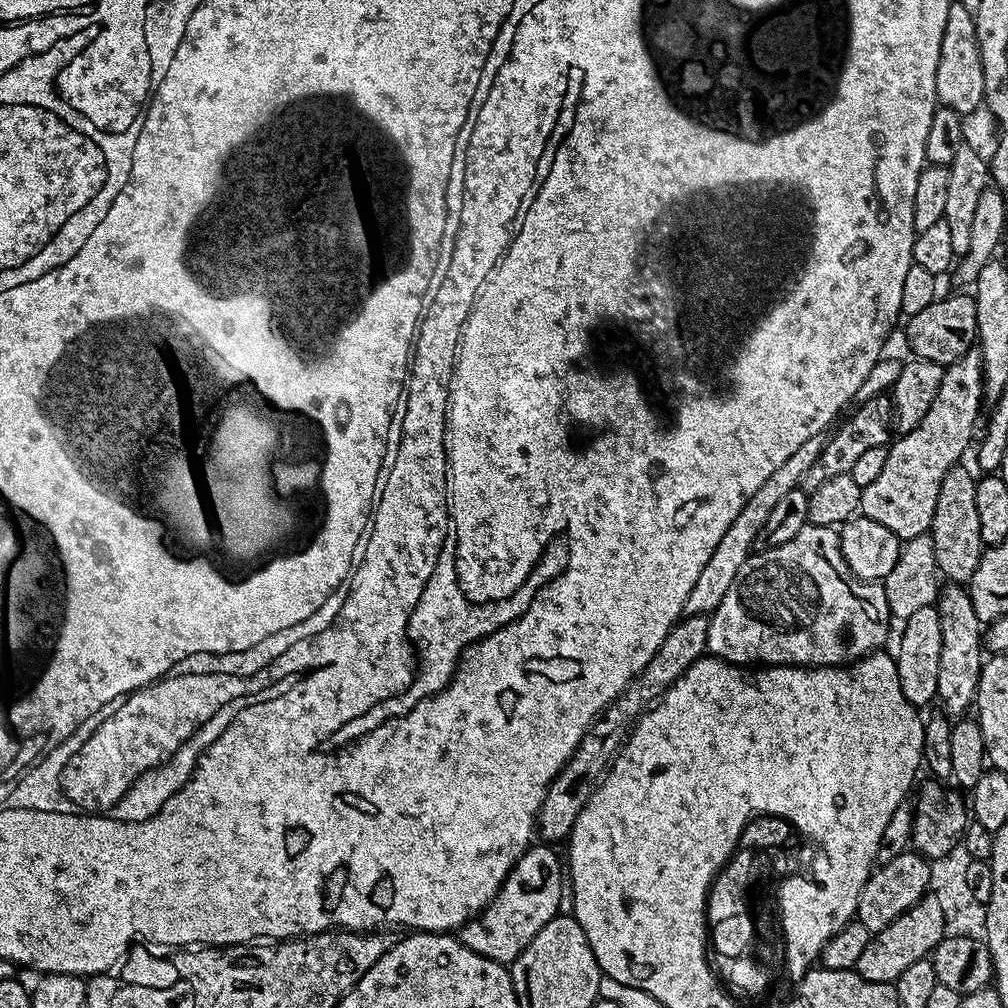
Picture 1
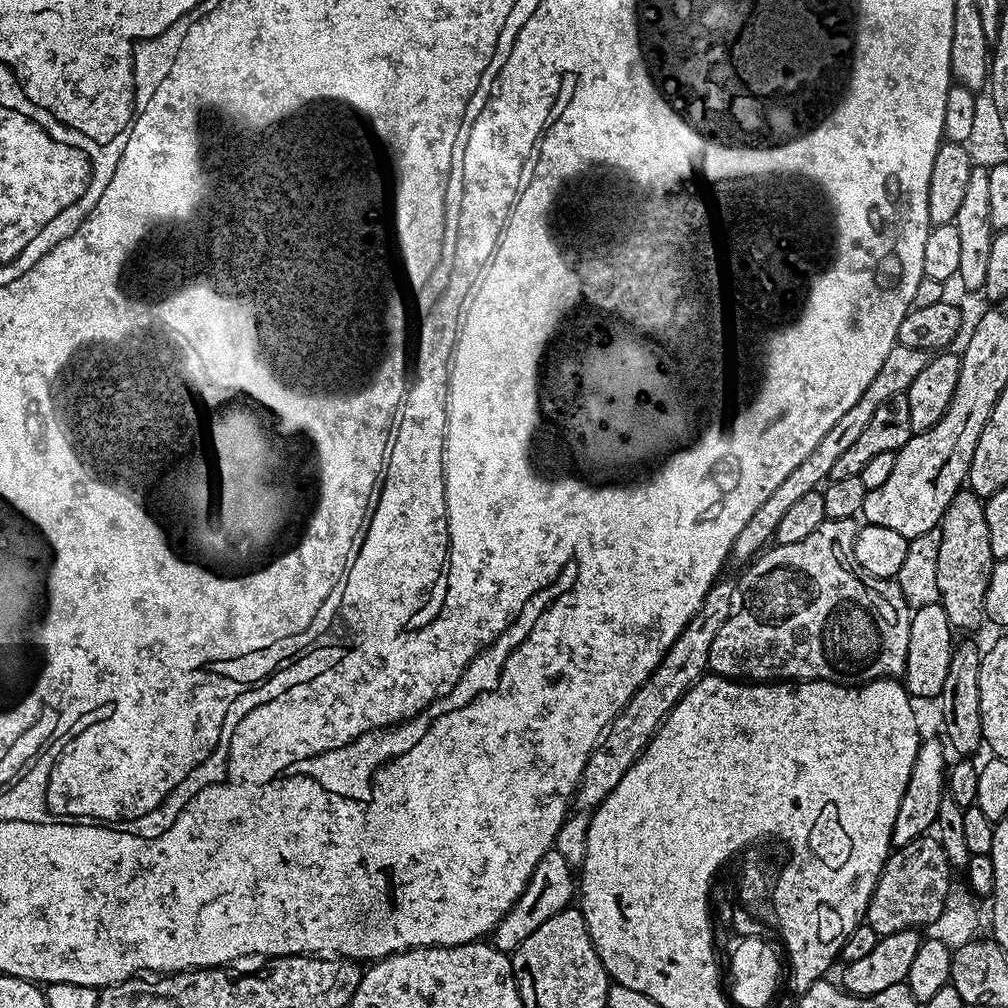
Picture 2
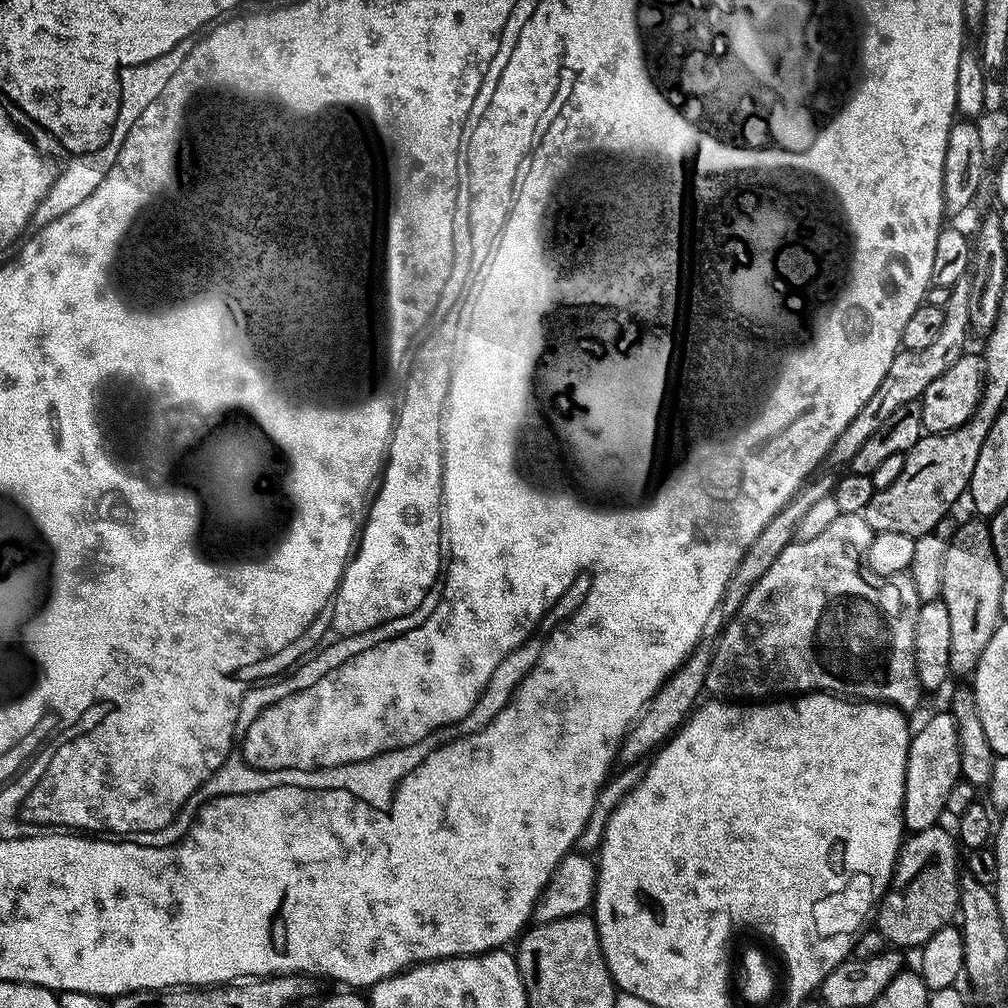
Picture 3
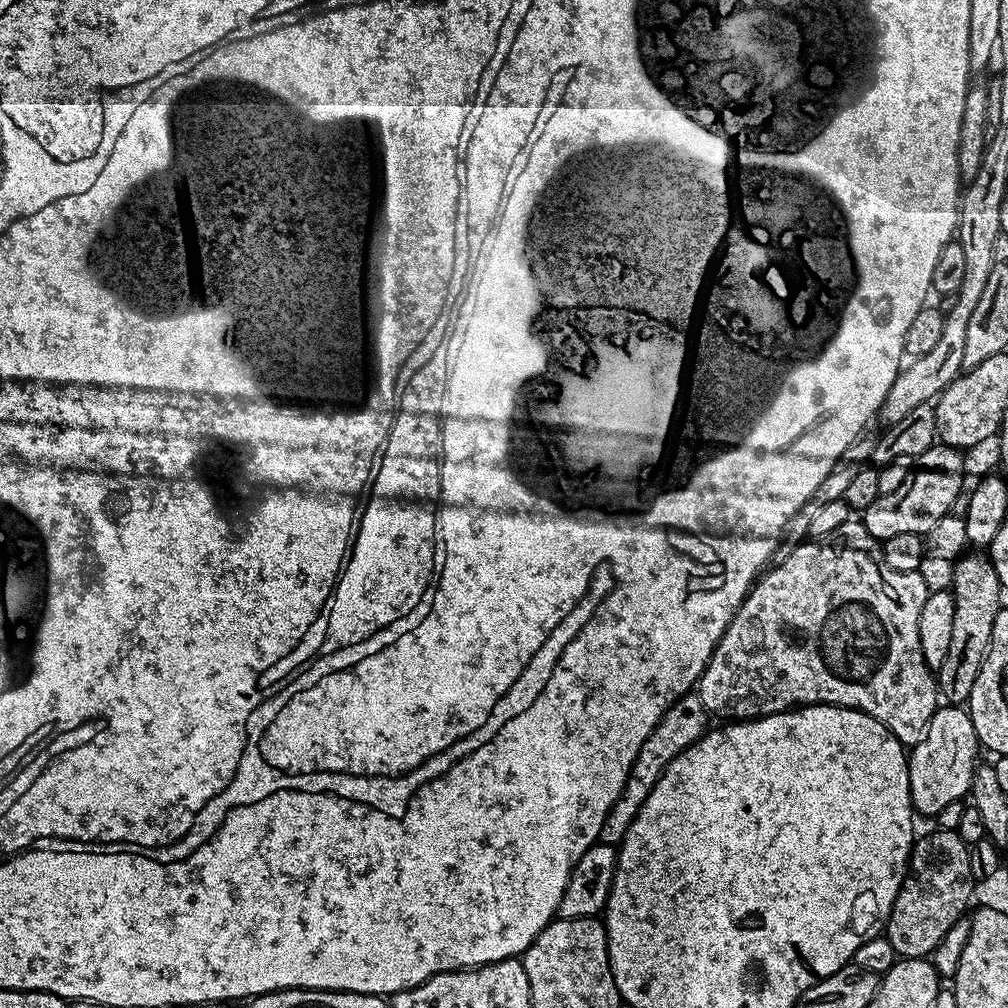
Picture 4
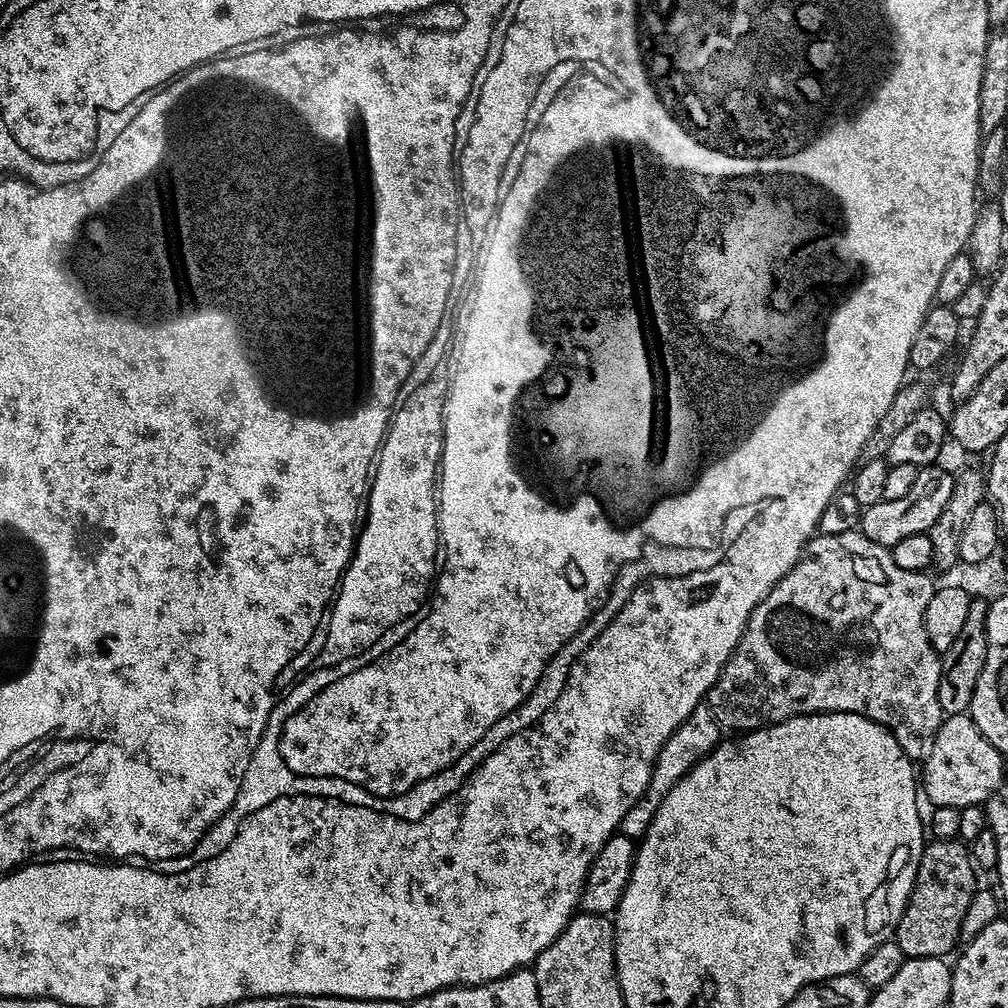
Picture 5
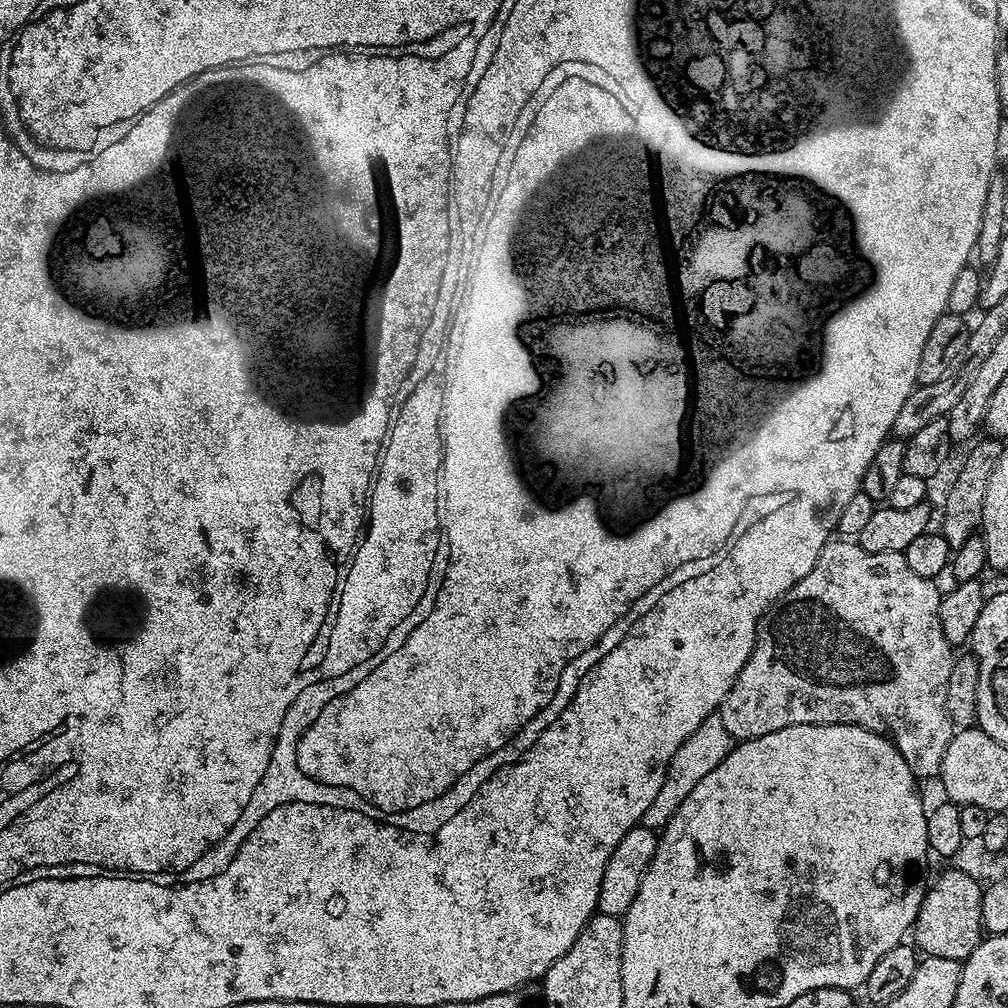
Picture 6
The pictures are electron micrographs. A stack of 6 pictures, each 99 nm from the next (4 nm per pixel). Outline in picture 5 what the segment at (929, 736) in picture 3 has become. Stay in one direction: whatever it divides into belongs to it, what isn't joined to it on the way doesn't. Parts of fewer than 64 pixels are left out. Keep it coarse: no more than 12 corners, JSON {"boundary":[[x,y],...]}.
{"boundary":[[945,715],[922,762],[929,805],[983,805],[1005,757],[971,715]]}

